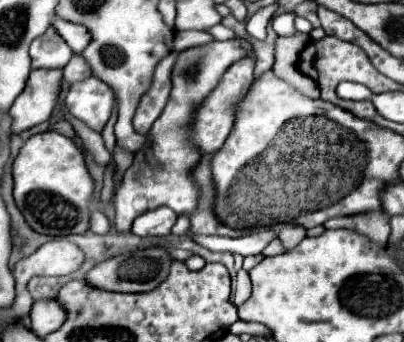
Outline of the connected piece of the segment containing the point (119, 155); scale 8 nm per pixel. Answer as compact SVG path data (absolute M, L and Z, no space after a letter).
M118 146L114 148L114 160L116 160L116 164L118 164L118 174L122 174L130 164L132 164L132 158L134 158L134 154L130 154L130 152L124 152L124 150L120 150Z

